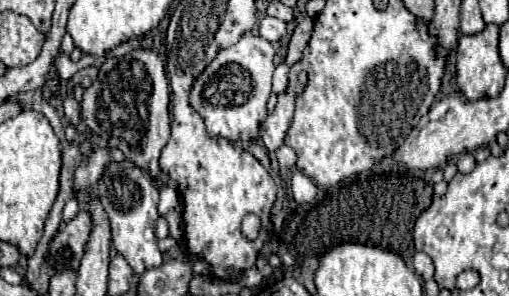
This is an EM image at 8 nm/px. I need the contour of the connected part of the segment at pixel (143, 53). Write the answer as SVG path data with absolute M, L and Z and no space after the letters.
M135 49L121 59L111 57L101 65L99 77L89 89L85 89L81 117L97 137L105 139L111 147L121 149L135 165L147 169L155 179L155 187L159 187L161 181L157 159L169 141L169 103L171 87L163 59L153 49Z

